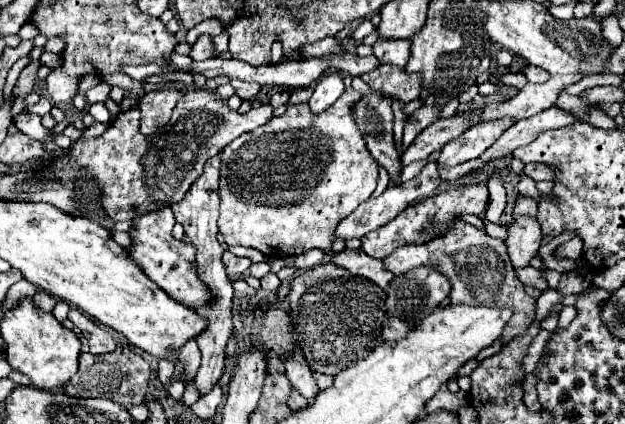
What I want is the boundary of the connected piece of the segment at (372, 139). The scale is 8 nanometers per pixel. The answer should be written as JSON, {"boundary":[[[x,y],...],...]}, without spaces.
{"boundary":[[[370,92],[352,108],[352,118],[356,120],[372,158],[376,158],[376,162],[388,170],[390,178],[400,184],[400,160],[392,140],[392,100],[378,92]]]}

